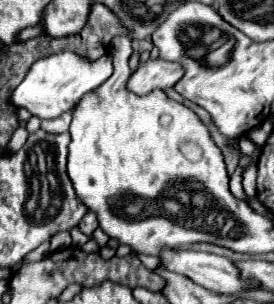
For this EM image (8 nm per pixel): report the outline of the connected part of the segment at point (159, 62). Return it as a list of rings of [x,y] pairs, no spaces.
[[[148,58],[140,62],[136,72],[128,80],[128,90],[134,94],[148,94],[156,88],[166,90],[174,86],[184,74],[184,68],[178,62],[168,62],[162,58]]]

